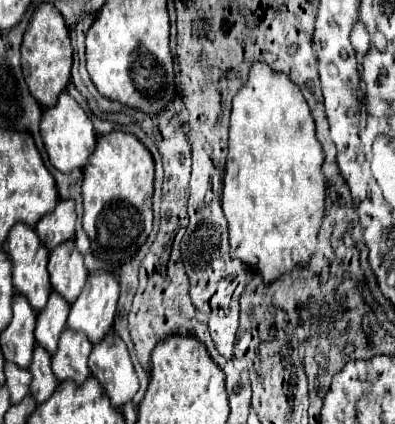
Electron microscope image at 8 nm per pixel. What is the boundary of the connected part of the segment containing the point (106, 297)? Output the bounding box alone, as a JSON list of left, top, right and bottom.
[68,272,120,344]

